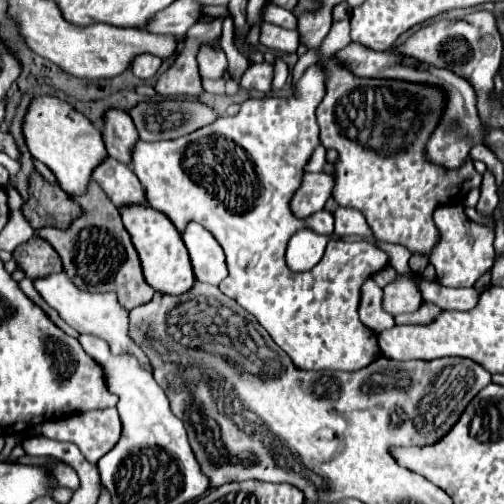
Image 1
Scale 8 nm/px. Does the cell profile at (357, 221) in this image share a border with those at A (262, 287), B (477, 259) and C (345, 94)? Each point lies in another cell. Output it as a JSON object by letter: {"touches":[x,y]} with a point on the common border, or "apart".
{"A":{"touches":[332,223]},"B":"apart","C":{"touches":[364,217]}}

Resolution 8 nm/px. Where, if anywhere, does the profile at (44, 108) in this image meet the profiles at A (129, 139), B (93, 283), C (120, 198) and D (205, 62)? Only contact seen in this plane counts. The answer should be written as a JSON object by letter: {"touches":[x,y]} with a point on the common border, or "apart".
{"A":{"touches":[105,144]},"B":{"touches":[85,191]},"C":{"touches":[98,166]},"D":"apart"}

